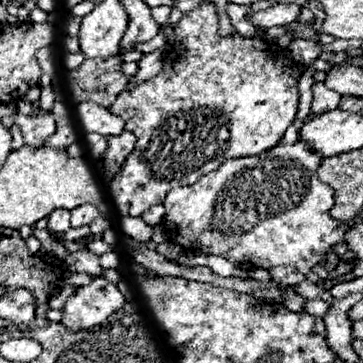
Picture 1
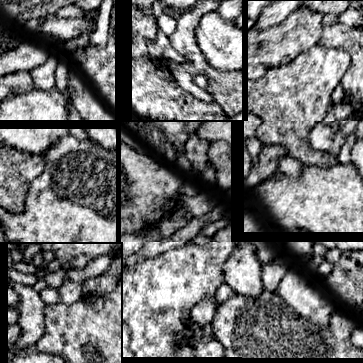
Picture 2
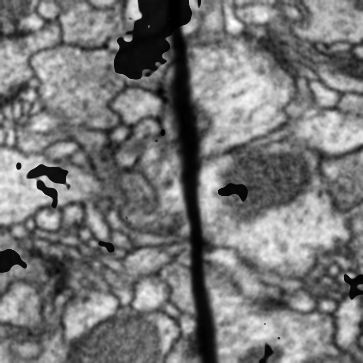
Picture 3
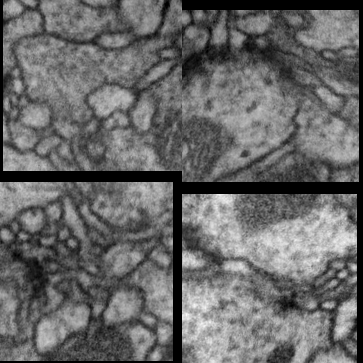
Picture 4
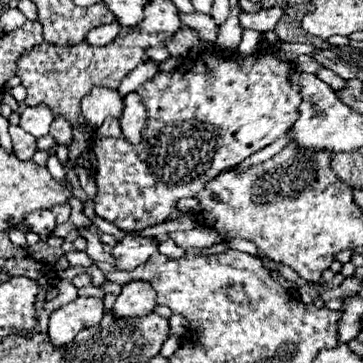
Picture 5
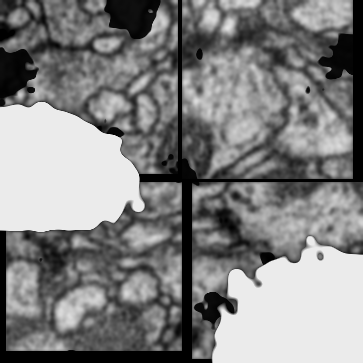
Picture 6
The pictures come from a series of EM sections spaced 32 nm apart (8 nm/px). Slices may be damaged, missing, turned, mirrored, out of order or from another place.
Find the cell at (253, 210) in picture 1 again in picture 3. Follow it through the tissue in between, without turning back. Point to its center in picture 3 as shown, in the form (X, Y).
(272, 206)

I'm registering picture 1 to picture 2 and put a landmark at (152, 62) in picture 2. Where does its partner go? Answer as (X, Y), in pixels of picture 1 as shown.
(183, 54)

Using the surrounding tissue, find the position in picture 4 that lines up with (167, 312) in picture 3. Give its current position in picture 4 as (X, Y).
(141, 320)

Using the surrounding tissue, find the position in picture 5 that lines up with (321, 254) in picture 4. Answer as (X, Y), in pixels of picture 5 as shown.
(325, 246)

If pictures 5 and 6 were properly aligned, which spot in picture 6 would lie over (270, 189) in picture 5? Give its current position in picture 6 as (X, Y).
(285, 189)

